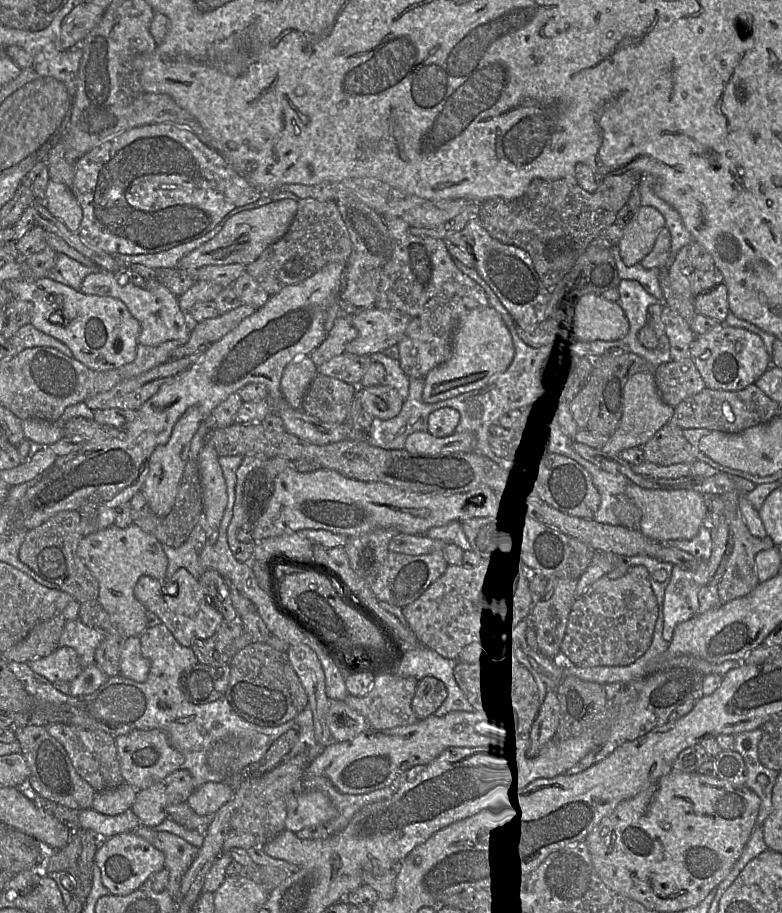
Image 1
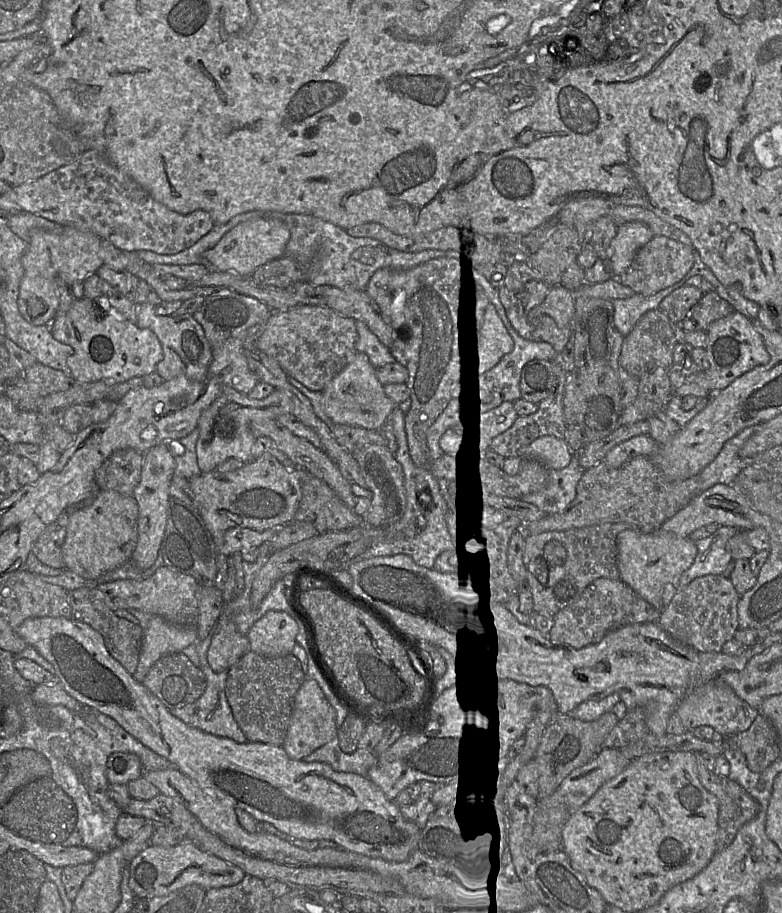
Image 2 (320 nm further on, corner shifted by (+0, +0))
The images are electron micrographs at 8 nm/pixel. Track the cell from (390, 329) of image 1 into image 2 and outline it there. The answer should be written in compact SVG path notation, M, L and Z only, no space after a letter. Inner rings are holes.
M297 305L273 311L255 345L276 360L289 377L312 391L322 391L353 359L357 340L354 319L322 306Z

